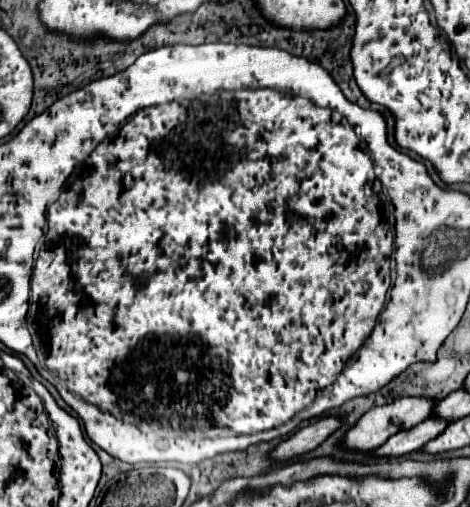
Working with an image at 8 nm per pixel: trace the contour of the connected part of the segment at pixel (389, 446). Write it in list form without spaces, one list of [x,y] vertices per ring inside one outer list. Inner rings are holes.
[[[425,420],[425,424],[417,424],[411,430],[397,432],[391,440],[387,440],[379,450],[375,450],[375,456],[379,458],[397,458],[403,454],[409,454],[413,450],[419,450],[425,442],[433,440],[441,428],[445,428],[445,420]]]

